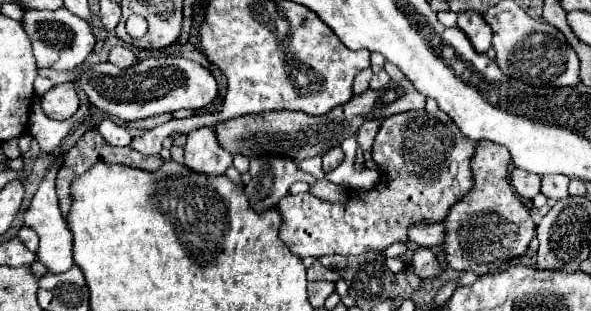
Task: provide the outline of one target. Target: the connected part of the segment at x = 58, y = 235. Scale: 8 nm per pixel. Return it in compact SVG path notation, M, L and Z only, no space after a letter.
M52 165L48 169L48 173L44 175L44 181L38 187L38 193L32 199L32 205L28 207L28 211L24 213L24 217L20 221L20 225L32 227L40 235L38 261L44 263L50 273L64 273L64 271L68 271L74 265L74 259L72 259L72 231L68 229L68 225L64 225L64 217L60 213L56 189L54 189L54 179L56 179L58 167L60 165Z

